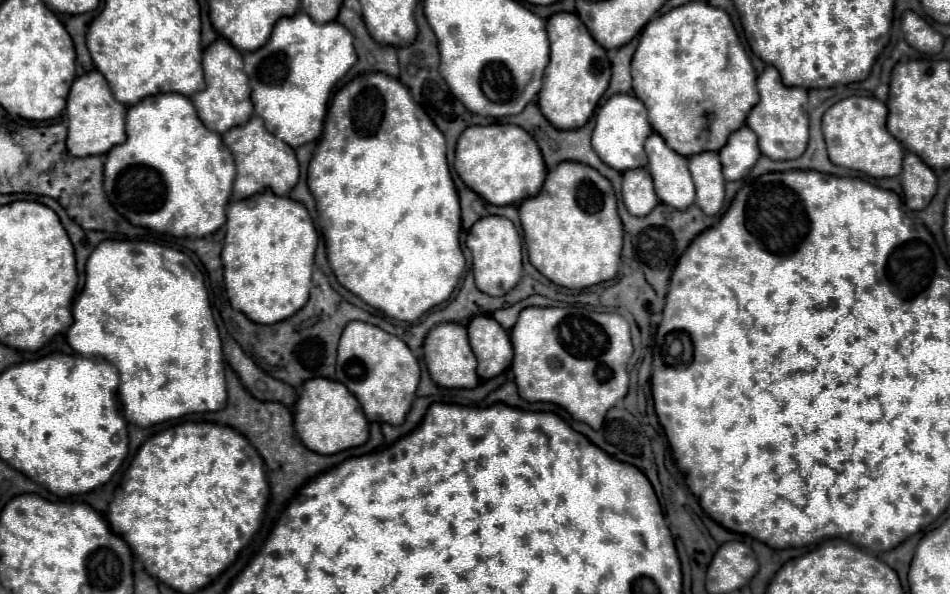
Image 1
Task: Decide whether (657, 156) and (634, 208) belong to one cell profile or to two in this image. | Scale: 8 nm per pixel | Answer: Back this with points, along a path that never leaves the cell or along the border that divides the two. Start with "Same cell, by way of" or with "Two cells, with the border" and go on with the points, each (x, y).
Two cells, with the border (647, 168), (647, 170), (650, 172), (650, 175), (652, 176), (654, 189), (655, 192), (657, 192), (657, 196), (659, 197), (659, 202)

